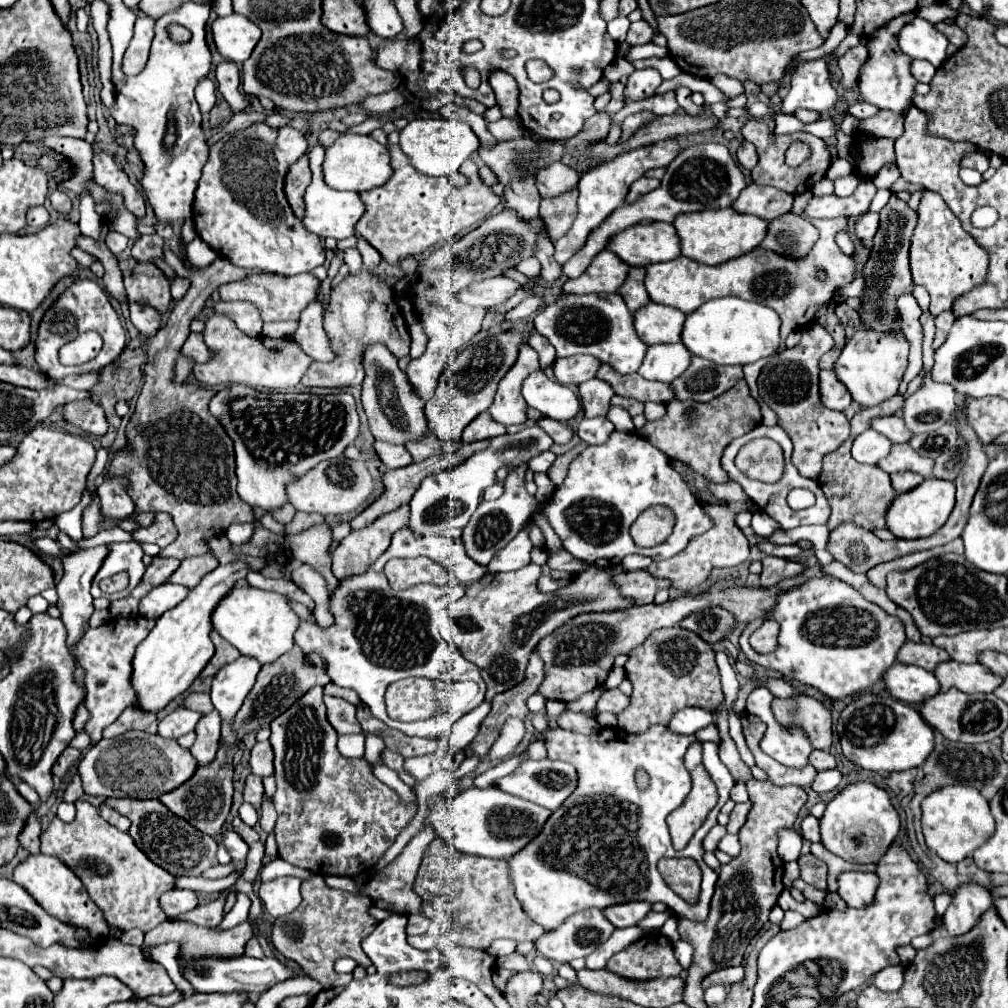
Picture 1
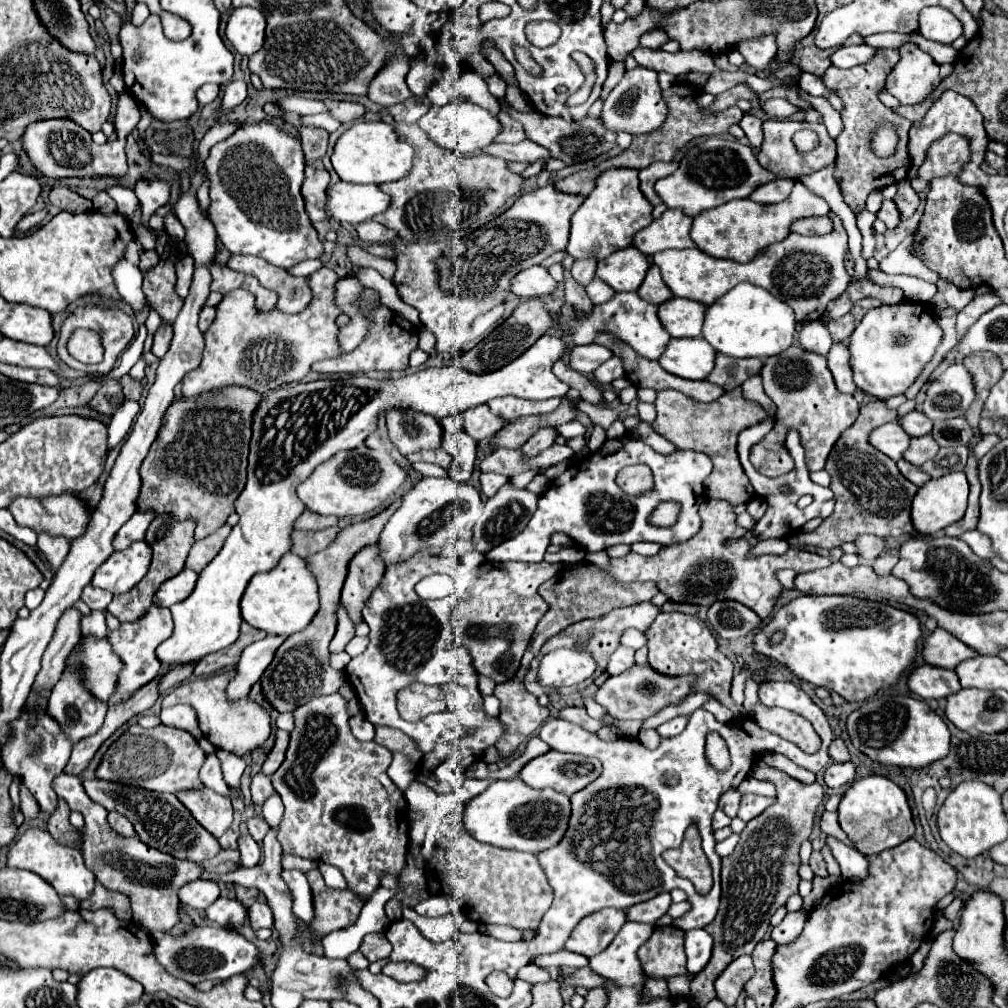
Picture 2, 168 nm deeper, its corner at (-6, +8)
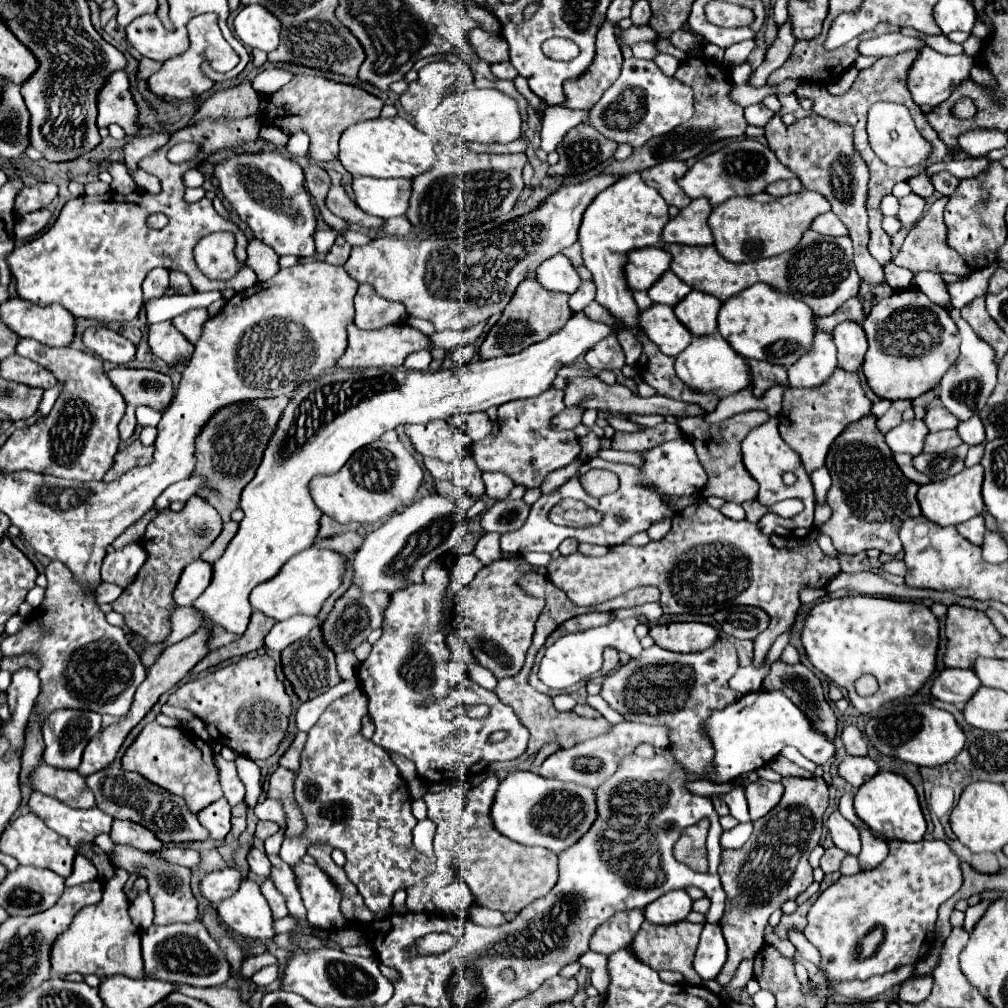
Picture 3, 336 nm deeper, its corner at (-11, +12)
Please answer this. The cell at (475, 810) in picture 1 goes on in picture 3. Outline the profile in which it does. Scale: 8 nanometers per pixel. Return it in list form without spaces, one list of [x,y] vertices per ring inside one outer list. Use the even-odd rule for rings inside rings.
[[[516,770],[500,782],[492,804],[492,820],[500,834],[524,846],[544,846],[552,852],[562,852],[592,828],[596,820],[596,794],[572,782],[548,780],[534,772]]]

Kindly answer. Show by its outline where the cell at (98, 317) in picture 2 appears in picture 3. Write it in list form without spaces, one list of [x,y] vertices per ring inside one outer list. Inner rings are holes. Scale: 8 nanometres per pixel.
[[[92,326],[84,332],[84,346],[102,360],[124,366],[136,358],[136,346],[106,326]]]

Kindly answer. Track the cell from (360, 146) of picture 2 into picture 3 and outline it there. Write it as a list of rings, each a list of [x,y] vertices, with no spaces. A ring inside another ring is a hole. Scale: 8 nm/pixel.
[[[400,116],[366,120],[346,128],[340,138],[338,160],[352,176],[374,178],[416,178],[434,164],[430,152],[430,138]]]

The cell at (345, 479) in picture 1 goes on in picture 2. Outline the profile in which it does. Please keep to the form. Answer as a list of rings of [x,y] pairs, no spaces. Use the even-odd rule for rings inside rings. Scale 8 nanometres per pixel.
[[[359,446],[351,452],[339,452],[339,456],[331,456],[327,464],[319,464],[319,468],[315,468],[315,472],[299,484],[297,496],[307,510],[317,514],[333,514],[337,518],[365,516],[381,506],[403,484],[403,480],[405,472],[385,450]]]

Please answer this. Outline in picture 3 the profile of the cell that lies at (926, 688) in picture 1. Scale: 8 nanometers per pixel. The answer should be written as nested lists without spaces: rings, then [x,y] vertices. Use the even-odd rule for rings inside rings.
[[[942,670],[932,684],[934,698],[950,704],[966,704],[982,686],[974,670]]]

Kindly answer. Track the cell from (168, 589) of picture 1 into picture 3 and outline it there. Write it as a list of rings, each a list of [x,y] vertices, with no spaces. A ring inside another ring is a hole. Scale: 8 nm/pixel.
[[[196,560],[188,564],[180,576],[180,582],[174,590],[174,600],[178,606],[190,606],[212,582],[212,564]]]

